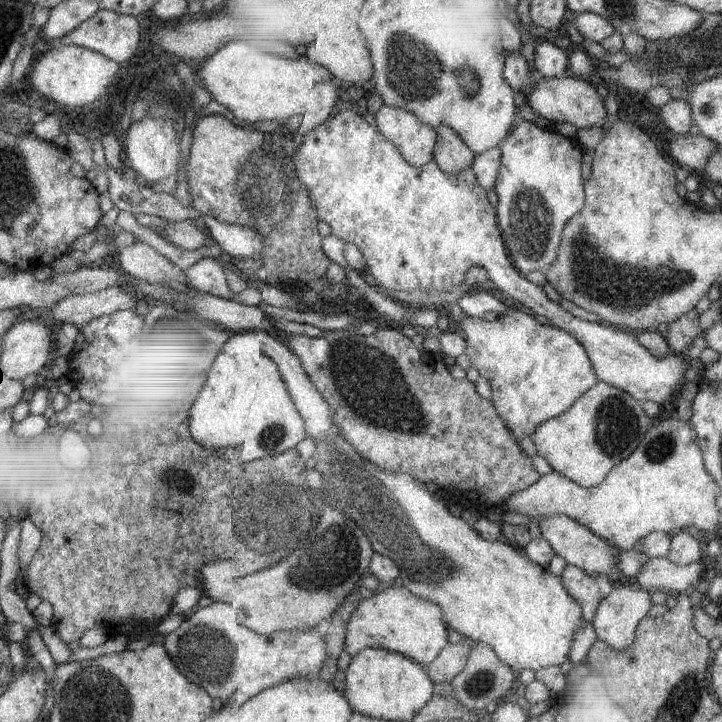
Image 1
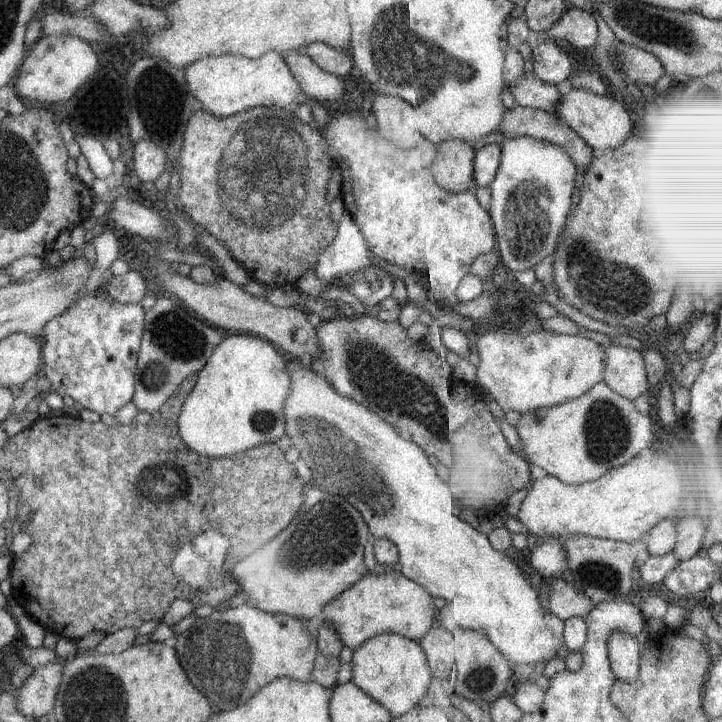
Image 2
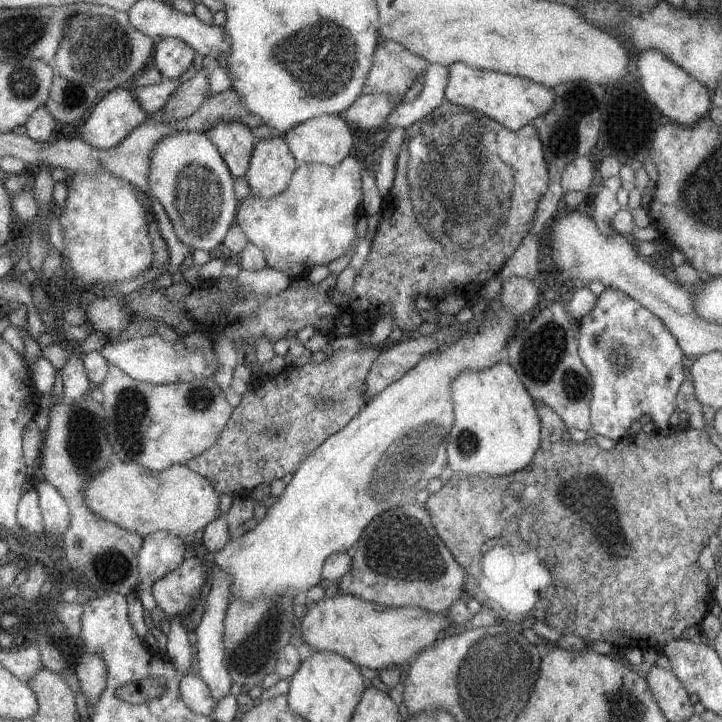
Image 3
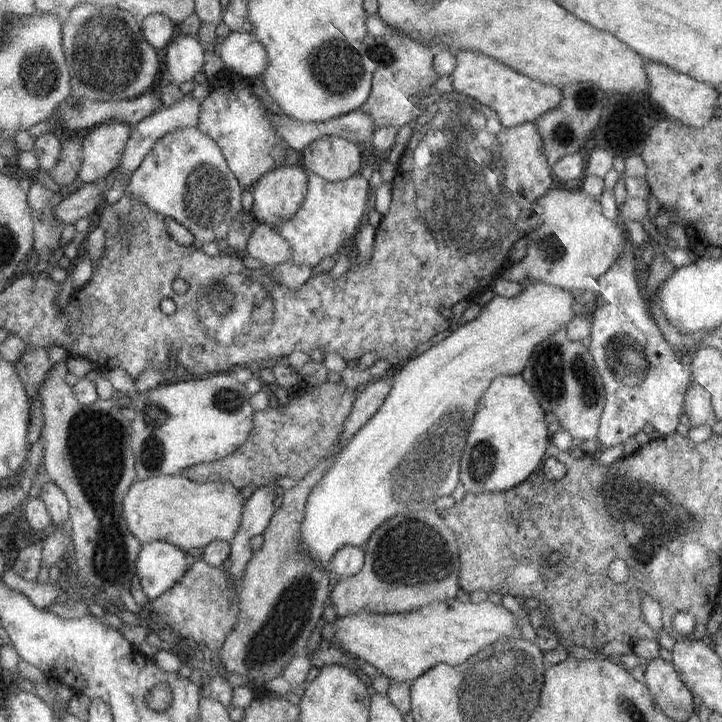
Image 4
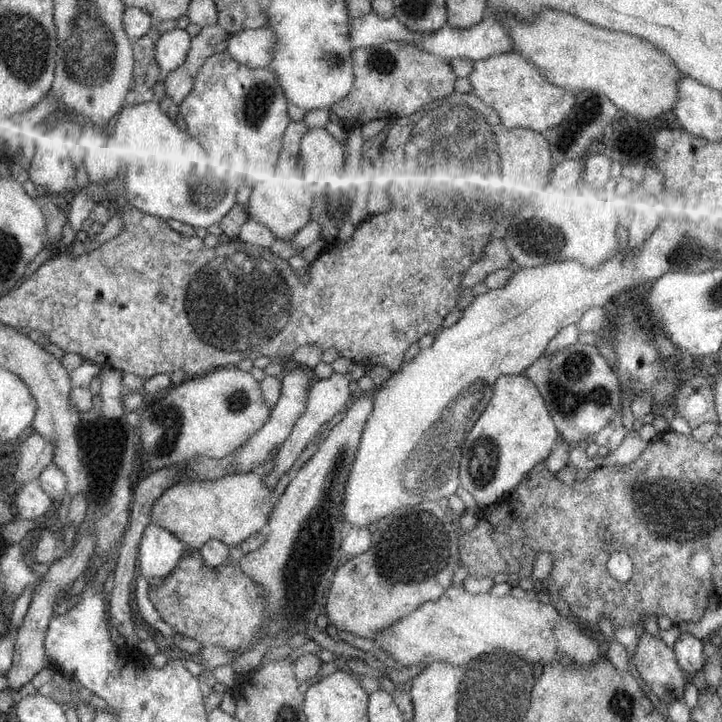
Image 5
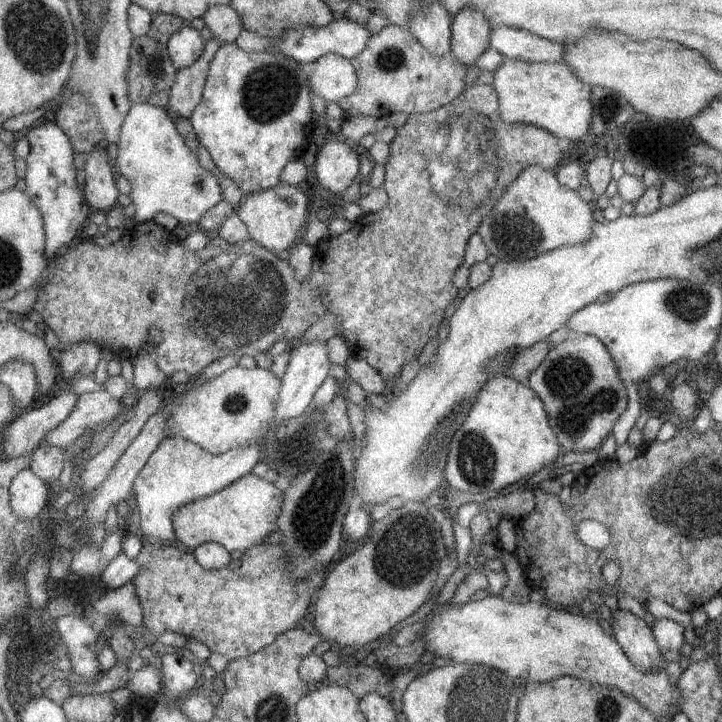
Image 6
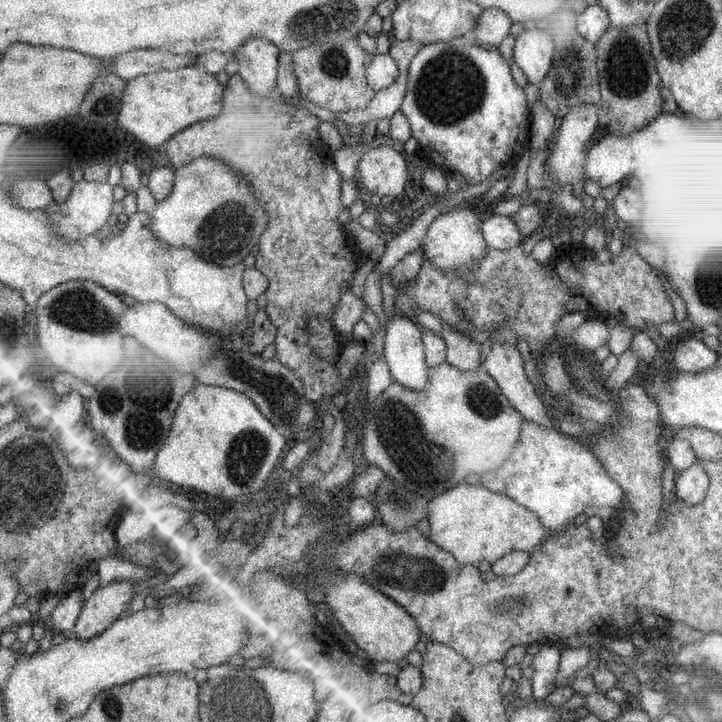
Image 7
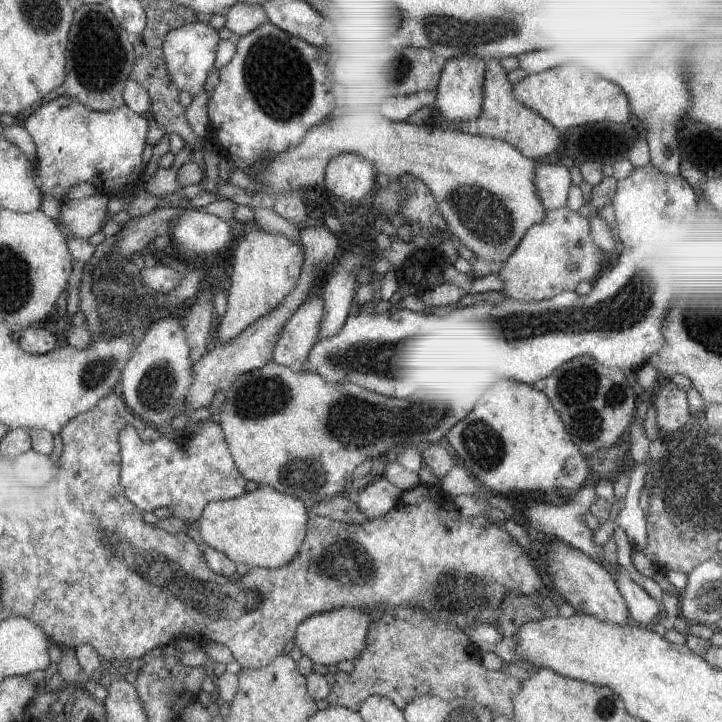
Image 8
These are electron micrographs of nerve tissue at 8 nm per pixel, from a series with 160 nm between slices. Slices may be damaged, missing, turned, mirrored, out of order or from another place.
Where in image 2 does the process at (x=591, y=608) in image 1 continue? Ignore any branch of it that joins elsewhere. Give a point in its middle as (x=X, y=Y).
(x=565, y=602)

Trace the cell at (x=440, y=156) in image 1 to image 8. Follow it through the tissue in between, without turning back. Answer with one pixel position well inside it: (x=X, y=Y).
(x=267, y=267)

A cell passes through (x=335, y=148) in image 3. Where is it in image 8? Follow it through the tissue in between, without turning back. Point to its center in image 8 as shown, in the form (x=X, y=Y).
(x=349, y=177)

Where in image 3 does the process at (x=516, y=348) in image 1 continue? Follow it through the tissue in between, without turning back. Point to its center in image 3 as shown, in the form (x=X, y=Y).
(x=150, y=359)

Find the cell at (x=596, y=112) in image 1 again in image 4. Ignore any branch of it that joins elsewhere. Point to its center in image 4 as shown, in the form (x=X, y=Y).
(x=100, y=152)

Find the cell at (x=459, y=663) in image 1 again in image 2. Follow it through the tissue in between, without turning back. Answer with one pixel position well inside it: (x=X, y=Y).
(x=439, y=646)

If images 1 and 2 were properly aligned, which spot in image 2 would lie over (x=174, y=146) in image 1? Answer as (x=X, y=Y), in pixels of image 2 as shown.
(x=173, y=144)

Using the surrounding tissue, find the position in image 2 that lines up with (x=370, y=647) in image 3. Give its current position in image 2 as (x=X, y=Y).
(x=351, y=635)

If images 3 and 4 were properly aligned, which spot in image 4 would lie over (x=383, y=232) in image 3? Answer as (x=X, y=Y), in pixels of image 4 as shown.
(x=391, y=239)

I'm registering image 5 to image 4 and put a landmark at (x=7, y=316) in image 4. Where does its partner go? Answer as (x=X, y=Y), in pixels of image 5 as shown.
(x=6, y=310)

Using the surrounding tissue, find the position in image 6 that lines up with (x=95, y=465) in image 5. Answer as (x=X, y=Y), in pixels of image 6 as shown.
(x=88, y=464)

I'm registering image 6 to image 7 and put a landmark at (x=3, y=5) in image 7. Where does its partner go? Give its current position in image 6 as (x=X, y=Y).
(x=721, y=1)

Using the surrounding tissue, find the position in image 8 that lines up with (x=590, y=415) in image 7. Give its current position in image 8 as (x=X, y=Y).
(x=135, y=411)

